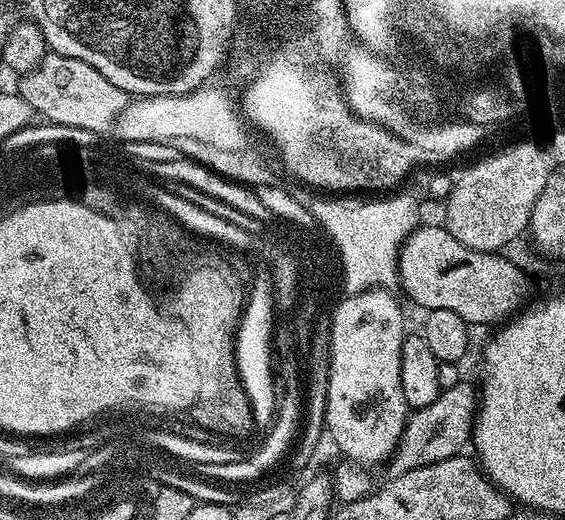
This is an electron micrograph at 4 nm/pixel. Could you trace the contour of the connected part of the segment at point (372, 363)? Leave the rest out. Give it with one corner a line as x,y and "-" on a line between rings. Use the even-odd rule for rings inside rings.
386,288
366,289
364,293
344,296
344,301
329,317
331,322
331,366
329,367
329,395
327,396
327,423
329,437
344,453
350,464
372,467
390,462
391,454
399,445
403,428
409,416
405,391
401,391
401,347
403,309

